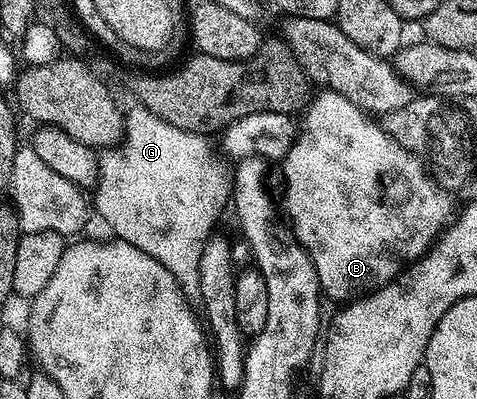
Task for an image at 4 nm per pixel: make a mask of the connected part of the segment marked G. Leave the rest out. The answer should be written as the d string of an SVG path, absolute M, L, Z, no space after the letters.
M134 106L125 117L125 140L100 156L100 180L93 205L118 240L145 251L178 281L182 293L193 303L200 295L199 261L214 227L233 197L232 178L215 167L206 136L185 132L157 118L143 106Z

